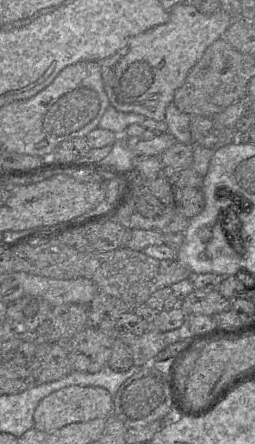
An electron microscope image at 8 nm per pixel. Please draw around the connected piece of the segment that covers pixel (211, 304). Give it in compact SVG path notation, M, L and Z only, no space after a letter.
M193 290L183 300L179 300L178 307L186 313L186 318L187 314L212 316L216 313L230 310L231 300L223 297L218 290Z

